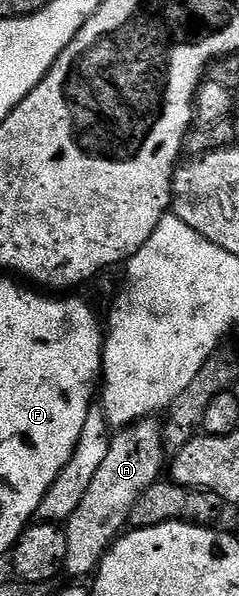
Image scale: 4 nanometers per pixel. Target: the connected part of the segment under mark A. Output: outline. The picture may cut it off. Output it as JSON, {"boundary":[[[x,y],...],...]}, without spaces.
{"boundary":[[[156,418],[134,422],[116,433],[118,434],[110,438],[109,451],[79,507],[63,527],[66,537],[63,569],[75,577],[90,576],[96,570],[106,550],[126,528],[135,499],[162,474],[161,459],[165,455],[165,448],[161,438],[161,425]]]}

